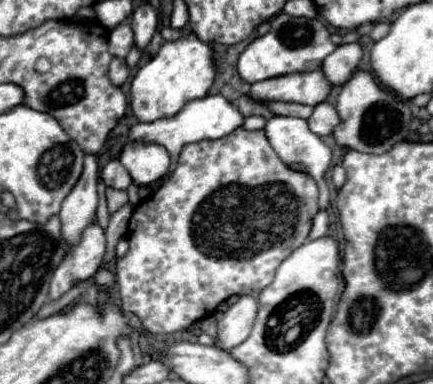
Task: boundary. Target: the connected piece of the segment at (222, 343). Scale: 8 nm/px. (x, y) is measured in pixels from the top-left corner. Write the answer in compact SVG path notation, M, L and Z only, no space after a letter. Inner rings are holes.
M250 295L238 297L238 301L232 303L224 313L224 317L218 321L218 333L214 345L224 351L230 351L232 347L240 345L252 331L256 311L258 303L254 297Z

